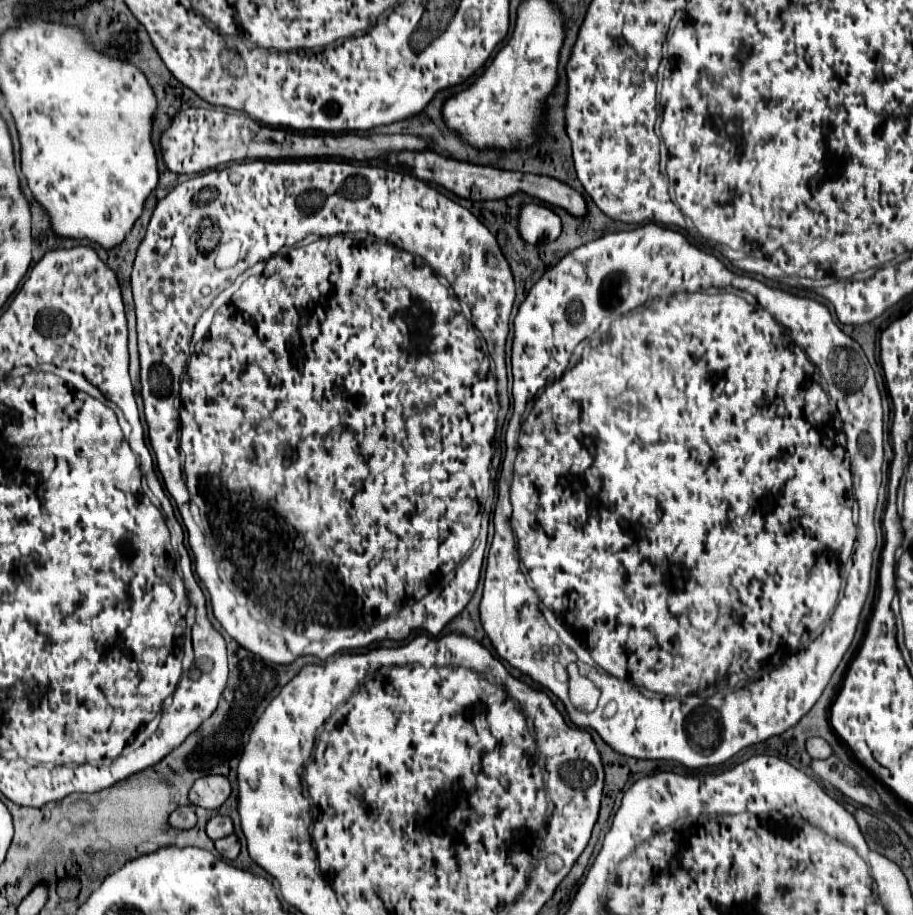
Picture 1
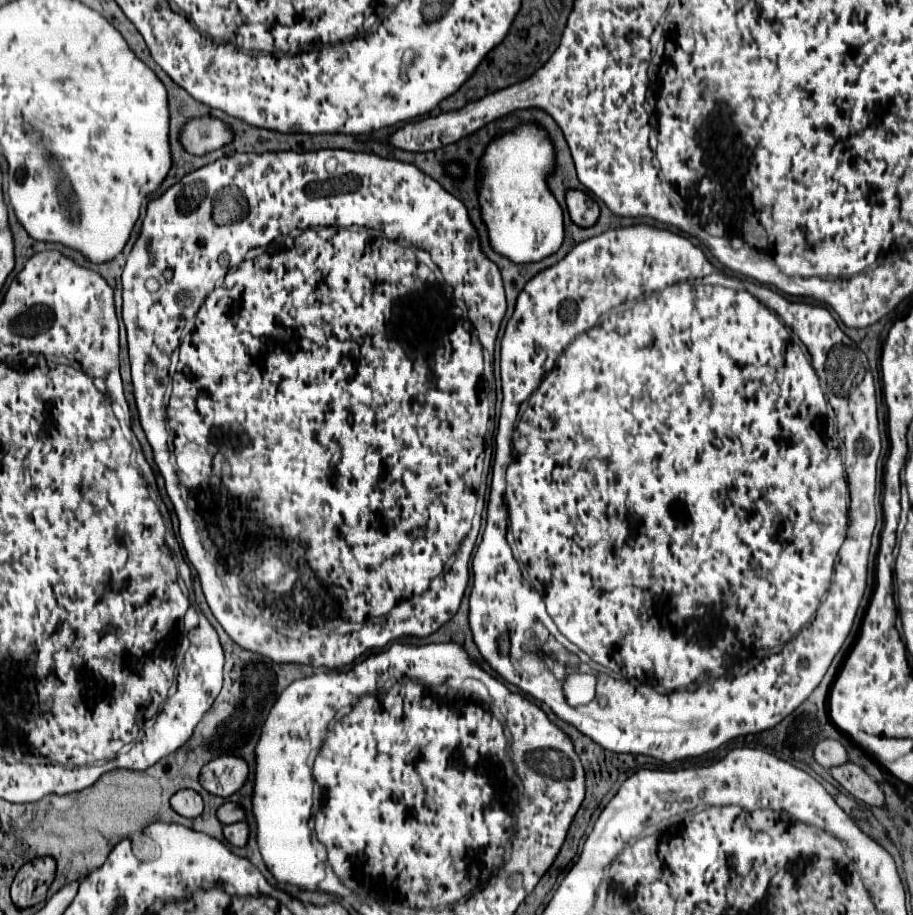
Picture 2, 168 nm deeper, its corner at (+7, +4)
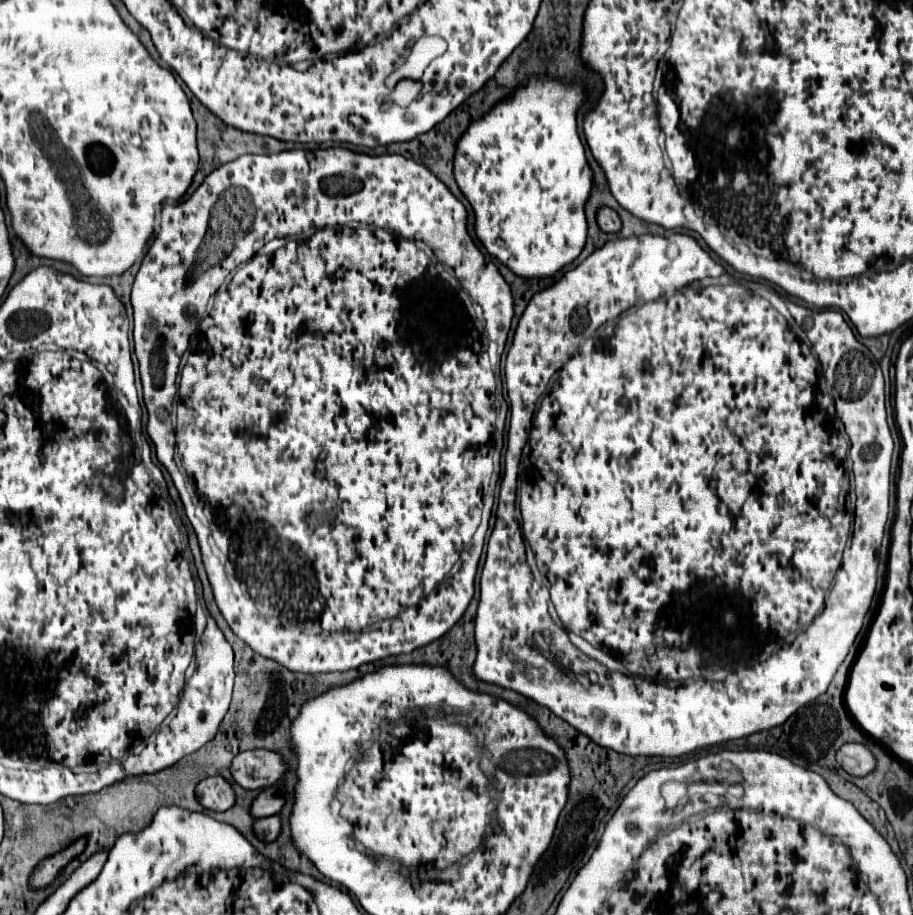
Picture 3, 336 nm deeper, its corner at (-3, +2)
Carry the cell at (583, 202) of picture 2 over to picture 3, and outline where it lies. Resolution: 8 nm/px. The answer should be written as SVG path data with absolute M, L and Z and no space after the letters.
M601 207L597 211L597 225L605 233L617 233L621 229L621 219L619 219L619 215L613 209Z

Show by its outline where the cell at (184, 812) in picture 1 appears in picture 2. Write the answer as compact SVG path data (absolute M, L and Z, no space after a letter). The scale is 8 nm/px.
M181 789L171 797L171 807L183 817L197 817L203 811L203 797L193 789Z

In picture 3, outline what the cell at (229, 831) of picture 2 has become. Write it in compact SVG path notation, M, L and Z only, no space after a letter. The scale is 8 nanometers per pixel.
M271 815L271 817L263 817L259 821L253 823L253 831L255 831L255 837L265 841L265 843L271 843L277 839L279 831L281 831L281 821L277 815Z

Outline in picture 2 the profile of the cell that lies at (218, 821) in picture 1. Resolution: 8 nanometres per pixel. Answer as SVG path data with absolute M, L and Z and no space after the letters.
M225 803L219 811L217 811L217 817L221 823L229 825L229 823L237 823L237 821L243 821L245 819L245 811L237 805L237 803Z

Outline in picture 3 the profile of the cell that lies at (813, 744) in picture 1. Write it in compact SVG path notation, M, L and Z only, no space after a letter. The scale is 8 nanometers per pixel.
M845 743L837 751L837 763L855 777L865 777L875 767L875 757L861 743Z

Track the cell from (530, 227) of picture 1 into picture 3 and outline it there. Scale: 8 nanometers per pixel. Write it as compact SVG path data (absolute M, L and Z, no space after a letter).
M531 79L525 89L519 89L513 97L509 97L509 99L501 101L499 105L495 105L483 119L473 121L469 125L469 129L465 131L465 135L457 143L455 179L457 179L457 185L463 191L463 195L473 205L475 233L481 239L483 247L489 251L489 255L493 255L495 259L505 263L511 271L515 271L521 277L549 277L549 275L555 275L559 269L563 269L573 259L577 259L577 255L581 253L581 249L585 245L587 221L585 221L583 207L585 207L585 201L587 201L589 191L591 191L591 169L585 161L585 149L579 141L577 121L575 121L575 113L577 113L577 107L581 105L581 101L583 101L583 89L579 85L563 85L563 83L557 83L557 81L551 81L551 79Z

